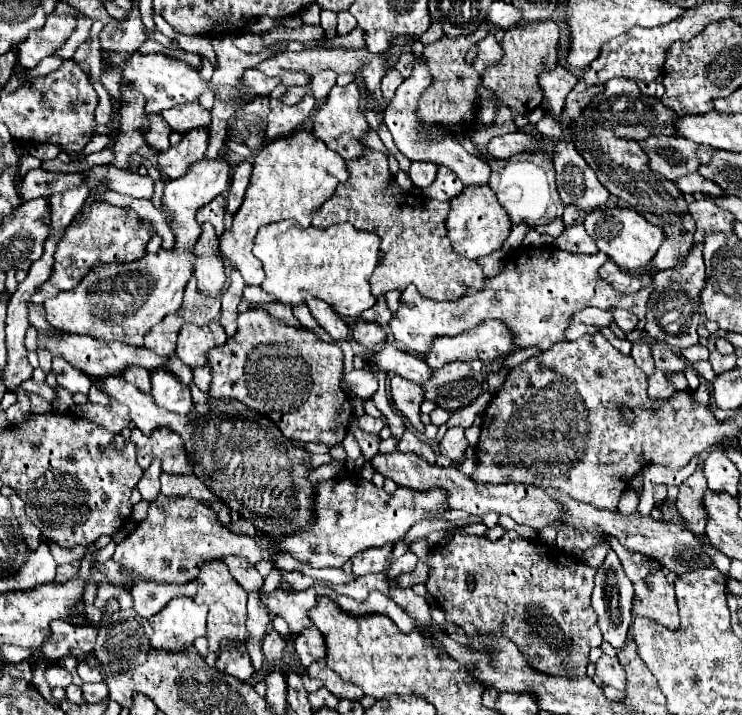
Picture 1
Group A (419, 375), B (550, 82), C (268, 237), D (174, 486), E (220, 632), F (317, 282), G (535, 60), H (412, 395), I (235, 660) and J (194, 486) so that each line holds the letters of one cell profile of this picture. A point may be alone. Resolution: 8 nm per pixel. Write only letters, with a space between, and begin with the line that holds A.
A
B
C F
D J
E
G
H
I

